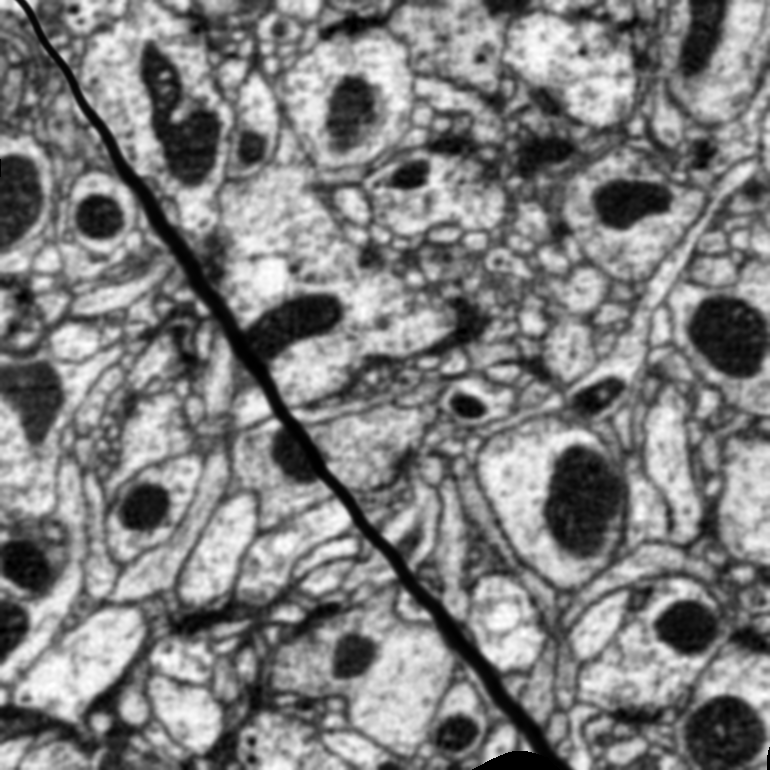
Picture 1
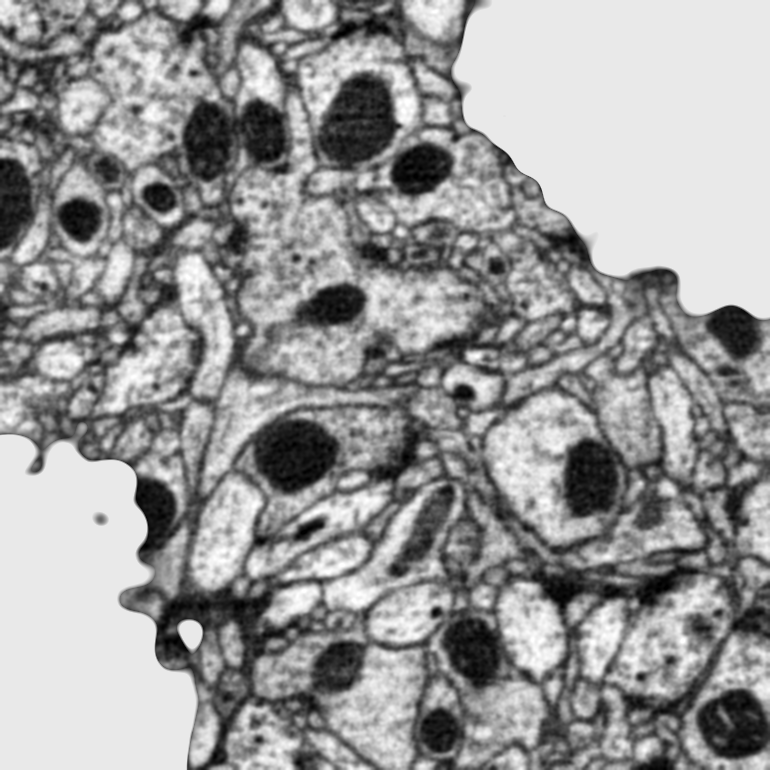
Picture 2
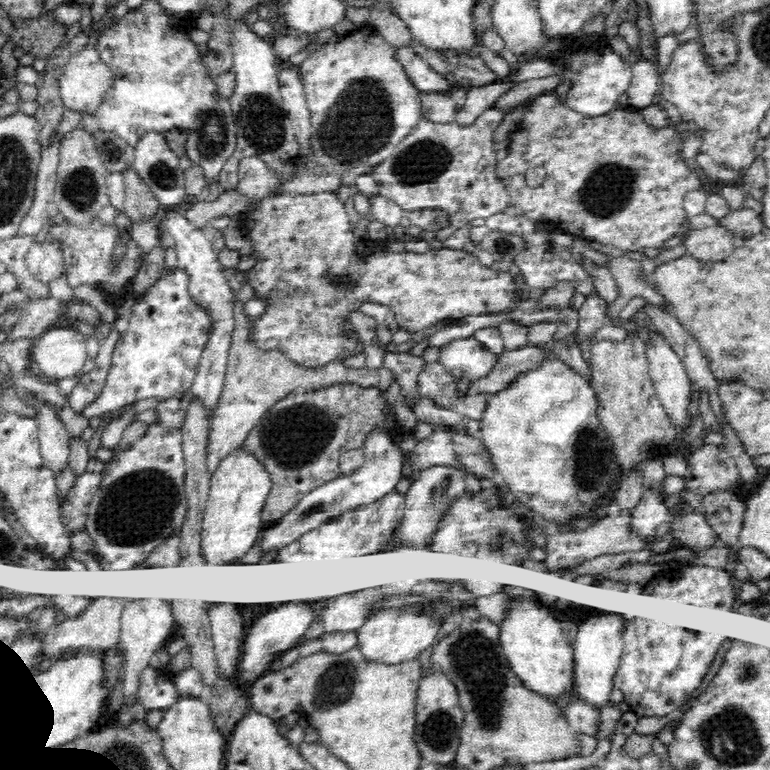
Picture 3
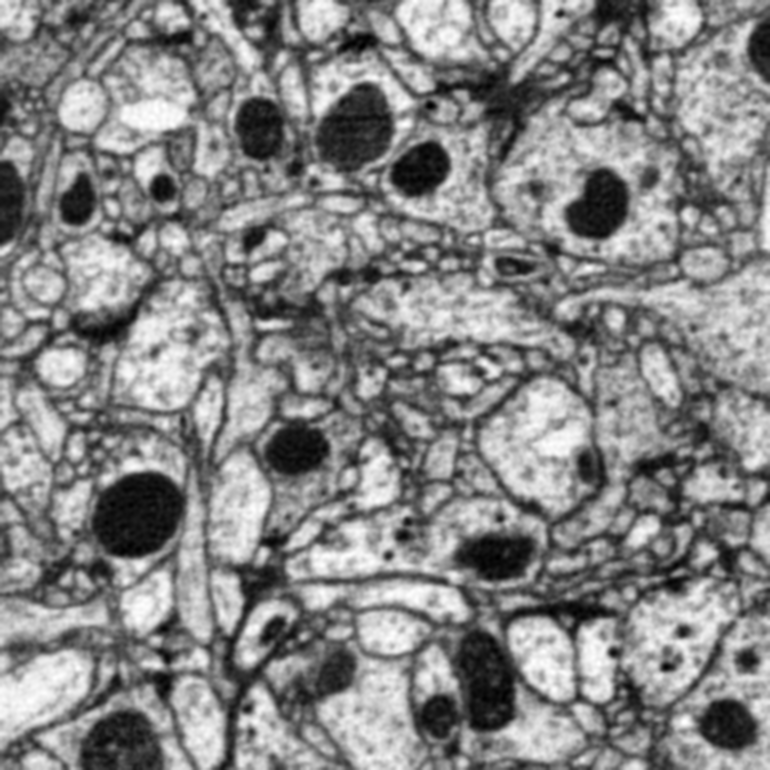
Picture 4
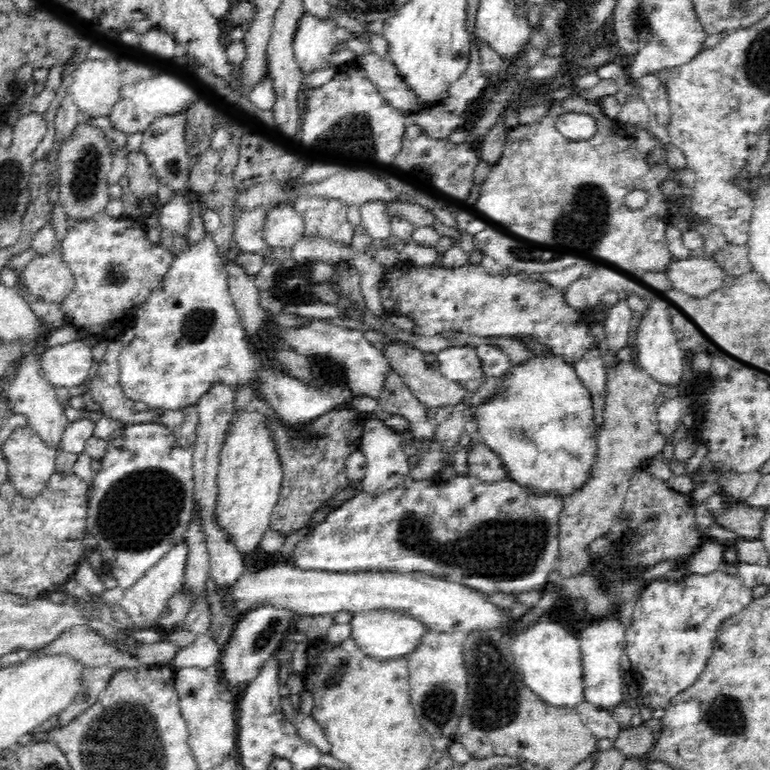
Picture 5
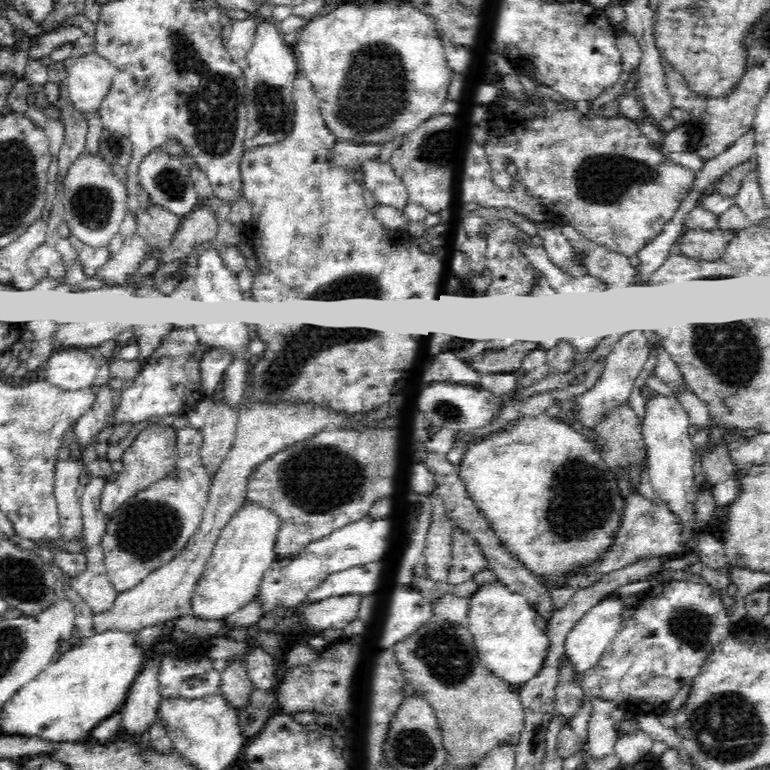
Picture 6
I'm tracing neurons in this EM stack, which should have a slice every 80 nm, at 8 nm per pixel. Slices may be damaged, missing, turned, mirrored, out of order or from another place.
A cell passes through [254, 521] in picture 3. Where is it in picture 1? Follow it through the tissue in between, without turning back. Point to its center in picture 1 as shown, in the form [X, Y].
[212, 570]

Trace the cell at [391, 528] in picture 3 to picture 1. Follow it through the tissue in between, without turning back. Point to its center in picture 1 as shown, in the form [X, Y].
[348, 547]

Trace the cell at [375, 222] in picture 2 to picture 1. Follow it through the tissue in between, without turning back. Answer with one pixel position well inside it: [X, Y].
[349, 200]

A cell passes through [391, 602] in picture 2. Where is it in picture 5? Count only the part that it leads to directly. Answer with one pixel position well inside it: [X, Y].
[384, 636]

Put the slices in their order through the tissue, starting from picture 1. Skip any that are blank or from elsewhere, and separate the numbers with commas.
1, 6, 2, 3, 4, 5

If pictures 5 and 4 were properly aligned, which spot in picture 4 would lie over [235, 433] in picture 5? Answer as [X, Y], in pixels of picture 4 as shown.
[230, 442]

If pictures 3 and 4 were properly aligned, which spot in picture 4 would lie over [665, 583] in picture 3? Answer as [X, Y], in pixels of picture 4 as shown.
[664, 592]

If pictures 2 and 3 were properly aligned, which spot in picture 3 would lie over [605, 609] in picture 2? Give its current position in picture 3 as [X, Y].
[604, 618]

